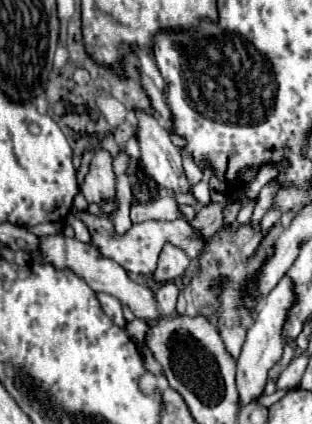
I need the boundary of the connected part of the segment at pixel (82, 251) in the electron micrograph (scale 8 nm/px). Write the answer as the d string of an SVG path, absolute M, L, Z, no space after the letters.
M67 216L67 224L75 230L75 238L67 238L63 234L59 236L47 236L47 238L41 238L41 248L33 254L33 256L41 256L43 262L51 262L53 266L57 268L71 268L75 274L79 274L95 292L105 292L105 294L111 294L115 296L123 306L129 306L131 312L135 314L135 318L141 318L145 320L149 326L155 324L155 316L159 316L159 310L157 310L157 302L155 302L155 294L151 288L135 282L133 278L129 278L129 274L119 266L115 264L115 260L103 256L99 252L99 248L95 248L93 244L83 244L83 242L91 242L91 234L87 230L87 226L77 220L75 216Z

